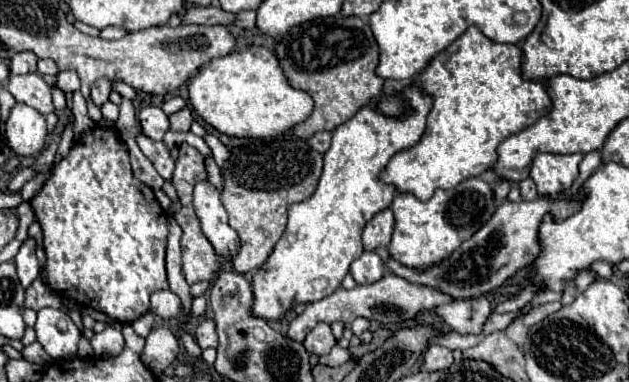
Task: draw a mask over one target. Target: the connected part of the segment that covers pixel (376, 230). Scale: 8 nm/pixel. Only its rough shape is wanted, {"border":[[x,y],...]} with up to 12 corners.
{"border":[[389,208],[375,214],[363,230],[365,250],[391,242],[395,218]]}

